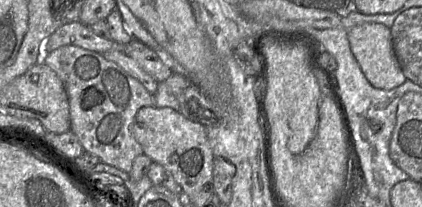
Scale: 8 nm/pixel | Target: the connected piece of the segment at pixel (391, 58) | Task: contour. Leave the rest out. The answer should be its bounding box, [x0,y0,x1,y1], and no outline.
[348,23,406,90]

